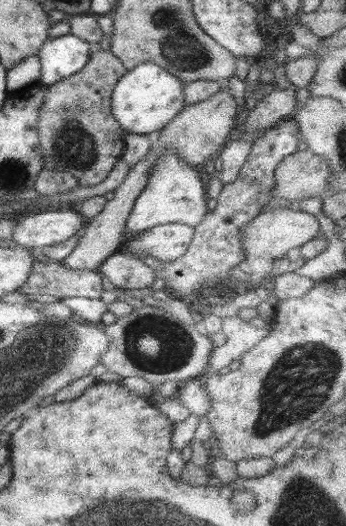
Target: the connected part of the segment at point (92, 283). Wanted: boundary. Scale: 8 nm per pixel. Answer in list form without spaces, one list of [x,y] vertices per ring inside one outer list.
[[[34,260],[32,272],[25,283],[16,290],[22,294],[52,294],[59,300],[66,297],[82,296],[84,298],[99,299],[104,292],[102,287],[102,274],[94,270],[68,270],[64,264],[58,261],[49,261],[44,264]]]

